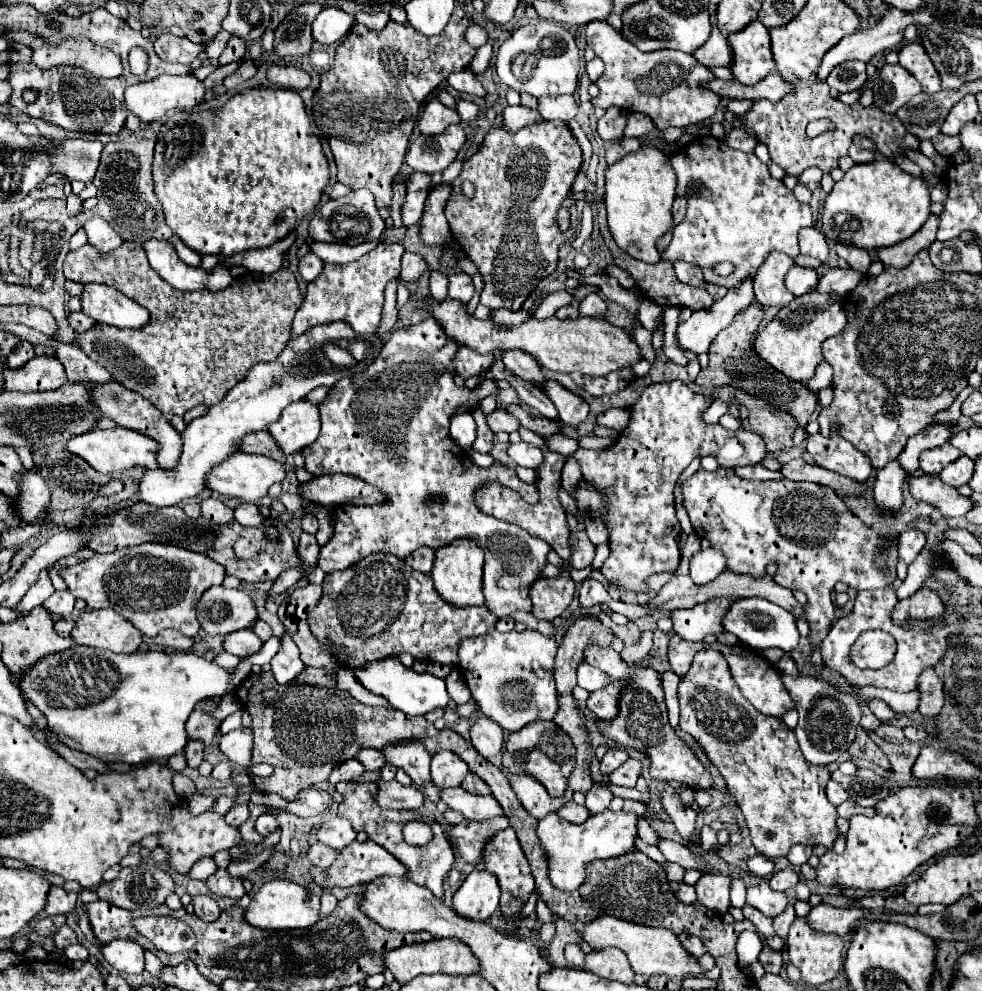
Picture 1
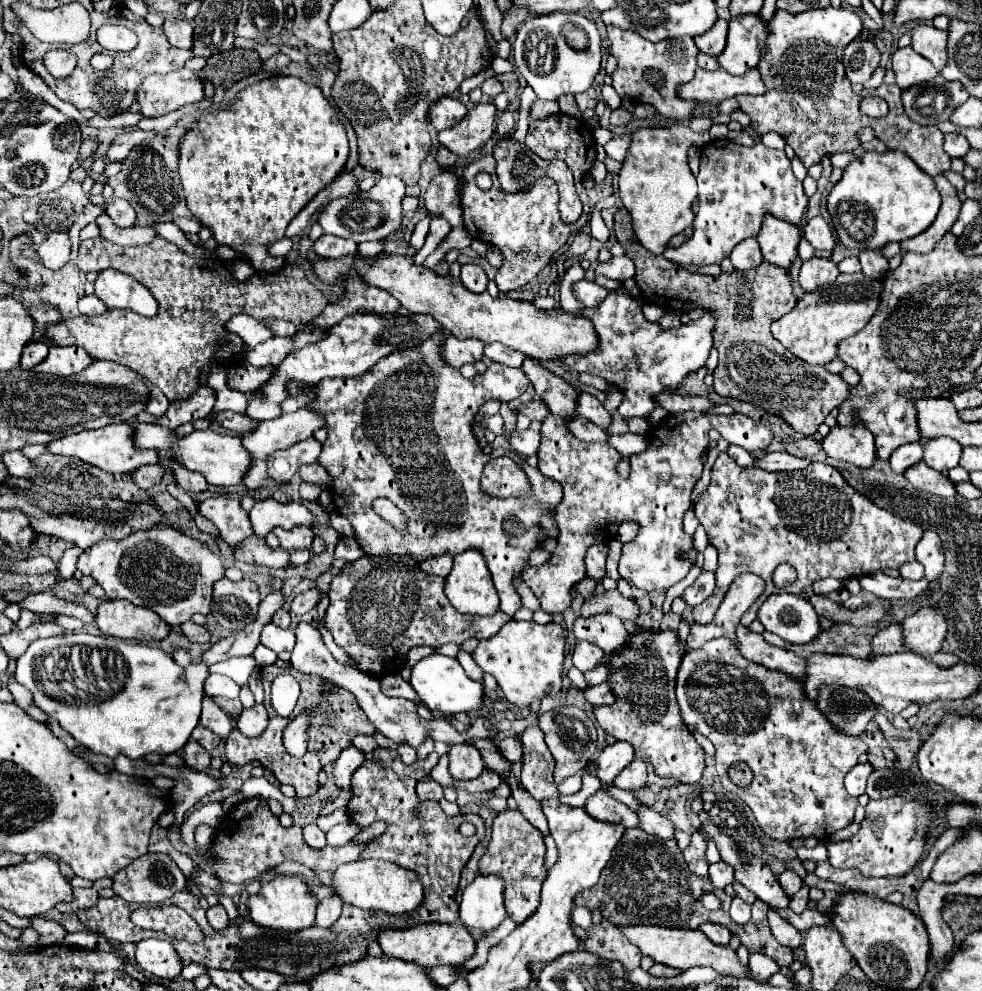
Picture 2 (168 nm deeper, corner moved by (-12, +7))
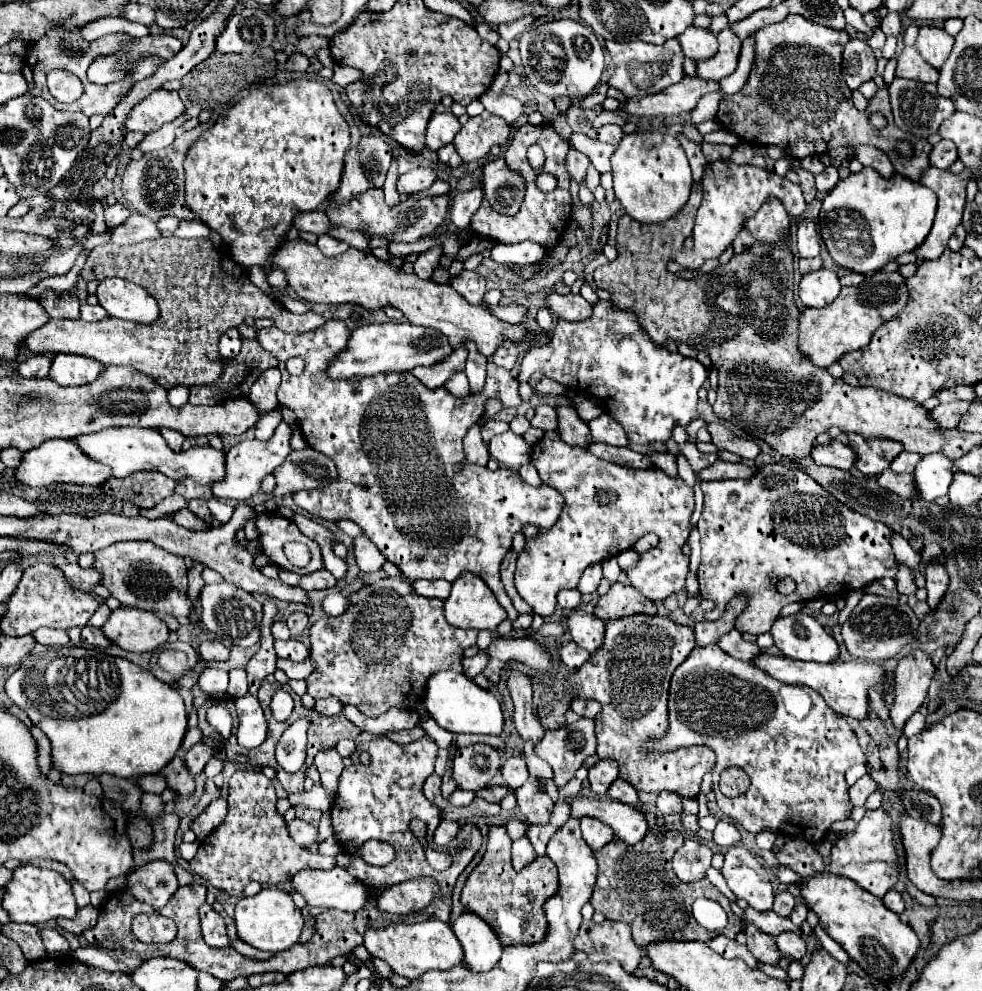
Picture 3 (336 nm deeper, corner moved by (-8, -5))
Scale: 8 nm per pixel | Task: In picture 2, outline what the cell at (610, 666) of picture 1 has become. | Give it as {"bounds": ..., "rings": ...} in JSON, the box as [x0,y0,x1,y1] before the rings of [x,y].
{"bounds":[575,613,629,653],"rings":[[[601,613],[595,617],[577,617],[575,621],[575,637],[595,643],[605,653],[619,651],[627,641],[629,631],[623,621],[611,613]]]}

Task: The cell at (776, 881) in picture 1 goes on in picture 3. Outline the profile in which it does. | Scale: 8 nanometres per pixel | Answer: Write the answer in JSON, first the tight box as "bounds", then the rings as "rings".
{"bounds":[773,891,795,917],"rings":[[[781,891],[775,895],[775,903],[773,903],[773,911],[781,917],[789,917],[791,911],[795,907],[795,897],[789,891]]]}

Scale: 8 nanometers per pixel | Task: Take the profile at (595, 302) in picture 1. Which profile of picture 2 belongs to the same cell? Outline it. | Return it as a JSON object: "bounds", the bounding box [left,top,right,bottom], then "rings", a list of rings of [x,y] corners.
{"bounds":[573,279,607,307],"rings":[[[581,279],[577,283],[573,283],[573,295],[583,303],[583,307],[595,307],[599,305],[599,301],[603,301],[603,297],[607,297],[607,289],[599,287],[595,281],[589,279]]]}

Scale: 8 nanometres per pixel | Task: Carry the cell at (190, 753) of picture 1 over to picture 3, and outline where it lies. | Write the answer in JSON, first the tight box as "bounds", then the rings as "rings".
{"bounds":[161,755,195,795],"rings":[[[177,755],[169,765],[161,771],[167,777],[167,785],[177,791],[179,795],[191,795],[195,789],[195,777],[189,773],[185,761]]]}

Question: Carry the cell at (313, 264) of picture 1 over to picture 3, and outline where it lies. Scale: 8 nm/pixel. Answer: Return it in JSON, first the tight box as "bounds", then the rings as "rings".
{"bounds":[317,235,349,257],"rings":[[[323,235],[323,237],[319,237],[317,247],[319,247],[319,251],[321,251],[323,255],[327,255],[327,257],[343,255],[343,253],[349,249],[349,245],[347,245],[345,241],[339,241],[339,239],[331,237],[331,235]]]}

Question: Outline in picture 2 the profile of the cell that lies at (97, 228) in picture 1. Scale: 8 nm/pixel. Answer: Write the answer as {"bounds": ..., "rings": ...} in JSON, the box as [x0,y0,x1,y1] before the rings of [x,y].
{"bounds":[105,199,135,227],"rings":[[[113,199],[113,201],[109,201],[105,213],[113,219],[113,223],[117,227],[133,227],[135,225],[135,209],[131,209],[129,201]]]}

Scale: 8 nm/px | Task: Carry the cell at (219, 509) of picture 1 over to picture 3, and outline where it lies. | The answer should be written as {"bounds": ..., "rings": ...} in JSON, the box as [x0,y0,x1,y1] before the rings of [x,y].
{"bounds":[173,509,211,531],"rings":[[[183,509],[183,511],[177,511],[173,515],[173,521],[185,529],[191,529],[191,531],[207,531],[211,529],[211,525],[199,517],[195,517],[195,513],[191,513],[189,509]]]}

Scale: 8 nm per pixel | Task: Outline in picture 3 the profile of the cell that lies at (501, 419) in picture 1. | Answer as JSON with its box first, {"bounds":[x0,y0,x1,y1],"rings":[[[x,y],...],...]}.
{"bounds":[531,405,557,431],"rings":[[[541,405],[535,409],[535,417],[531,419],[531,427],[537,427],[541,431],[553,431],[557,429],[557,415],[551,405]]]}

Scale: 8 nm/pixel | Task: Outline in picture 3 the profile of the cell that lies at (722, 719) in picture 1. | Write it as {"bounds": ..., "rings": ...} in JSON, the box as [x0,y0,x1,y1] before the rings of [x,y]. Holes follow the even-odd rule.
{"bounds":[646,645,865,845],"rings":[[[719,645],[695,647],[695,649],[689,653],[689,657],[675,669],[675,673],[673,673],[673,677],[671,677],[668,703],[669,729],[667,729],[665,737],[648,741],[646,747],[657,753],[674,751],[674,749],[680,747],[687,747],[687,745],[707,745],[707,747],[711,747],[711,749],[715,751],[715,755],[717,755],[717,763],[715,763],[712,772],[713,792],[717,795],[717,805],[719,805],[719,809],[721,809],[725,815],[729,815],[733,821],[741,823],[747,831],[751,831],[751,833],[755,833],[755,835],[761,833],[761,831],[765,831],[765,829],[771,829],[771,831],[775,831],[775,833],[779,833],[779,835],[783,835],[783,837],[797,837],[797,839],[801,839],[801,841],[805,841],[805,843],[817,845],[817,843],[821,843],[821,841],[827,837],[827,833],[829,833],[829,829],[831,829],[831,825],[833,825],[835,821],[849,819],[853,805],[851,805],[849,793],[847,793],[849,785],[847,785],[847,781],[845,781],[845,771],[847,771],[851,765],[855,765],[855,763],[865,763],[865,755],[863,755],[863,751],[861,751],[861,747],[859,747],[859,743],[857,743],[857,737],[855,737],[853,729],[849,727],[849,723],[847,723],[841,715],[833,713],[833,711],[825,705],[823,697],[819,697],[819,693],[811,691],[811,711],[809,711],[803,719],[795,719],[793,715],[789,715],[789,713],[785,711],[783,699],[781,699],[781,695],[779,695],[779,687],[781,687],[781,683],[779,683],[777,679],[773,679],[771,675],[763,673],[763,671],[761,671],[759,667],[755,667],[755,665],[747,665],[747,663],[743,663],[743,661],[739,661],[739,659],[733,659],[731,655],[723,653],[723,649],[719,649]],[[680,715],[683,715],[683,717],[687,719],[687,723],[683,723]],[[733,765],[747,771],[747,775],[751,777],[751,787],[749,787],[749,791],[747,791],[745,795],[735,797],[735,799],[729,799],[729,797],[725,797],[725,795],[719,791],[719,773],[721,773],[723,769],[727,769],[727,767],[733,767]]]}

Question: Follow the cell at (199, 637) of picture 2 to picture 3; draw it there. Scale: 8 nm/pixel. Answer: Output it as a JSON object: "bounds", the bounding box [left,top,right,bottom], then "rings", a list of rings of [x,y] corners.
{"bounds":[199,641,229,661],"rings":[[[203,641],[199,645],[199,657],[205,661],[225,661],[229,657],[229,649],[219,641]]]}

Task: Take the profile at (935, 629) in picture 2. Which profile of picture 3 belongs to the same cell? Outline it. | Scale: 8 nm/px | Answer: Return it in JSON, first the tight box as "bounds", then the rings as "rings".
{"bounds":[891,649,935,729],"rings":[[[915,649],[907,657],[899,659],[895,671],[895,701],[891,705],[891,719],[897,729],[903,729],[903,721],[919,711],[927,697],[933,675],[935,665],[921,649]]]}

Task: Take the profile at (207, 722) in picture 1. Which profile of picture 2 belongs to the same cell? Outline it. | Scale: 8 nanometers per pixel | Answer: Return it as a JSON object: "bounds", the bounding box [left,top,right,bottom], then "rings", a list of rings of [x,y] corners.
{"bounds":[191,725,221,751],"rings":[[[197,725],[195,729],[193,729],[193,733],[191,733],[191,737],[195,739],[195,741],[199,741],[199,745],[201,747],[205,747],[207,751],[213,751],[219,743],[221,743],[221,739],[213,733],[213,731],[209,731],[209,729],[203,729],[201,725]]]}

